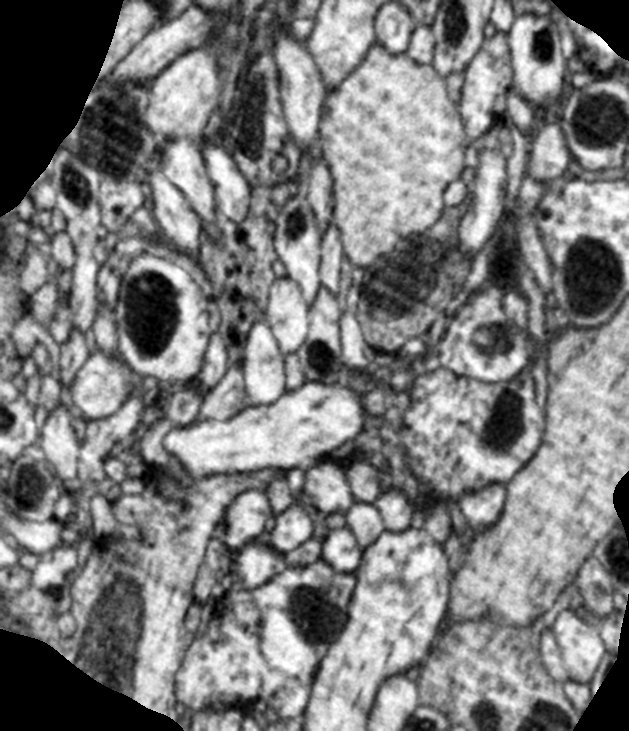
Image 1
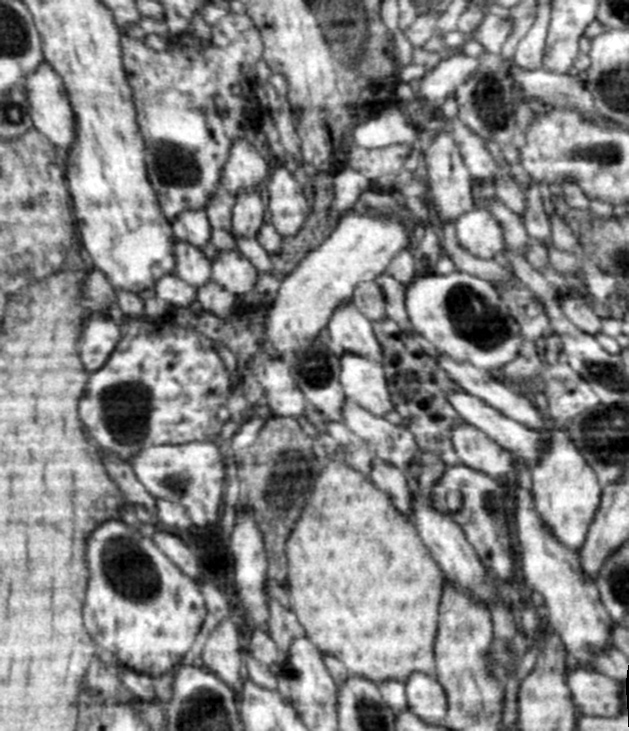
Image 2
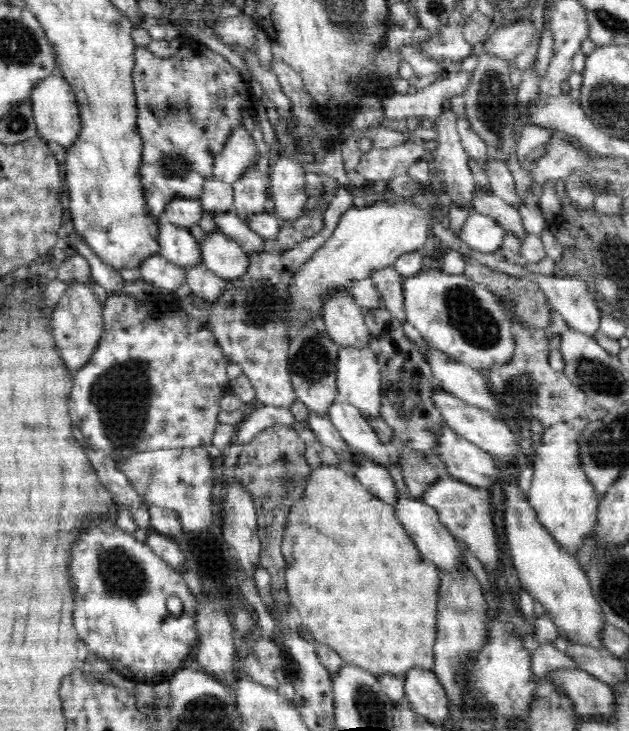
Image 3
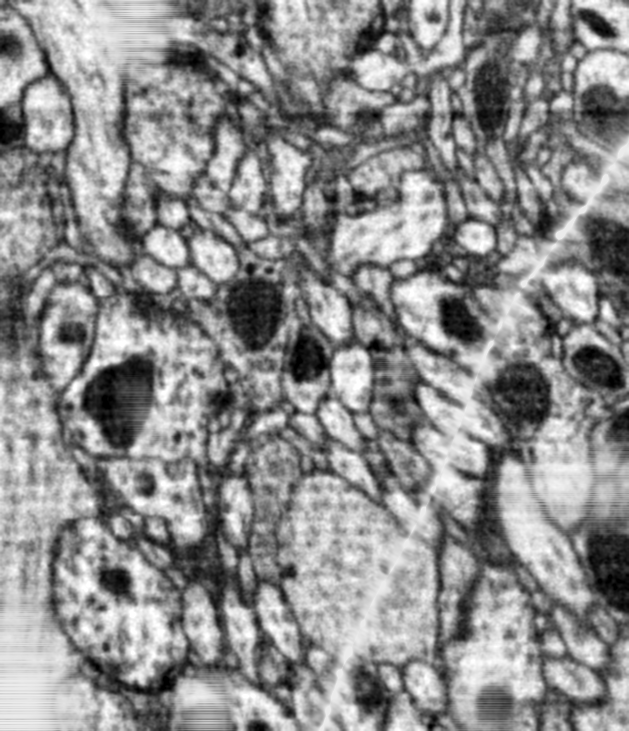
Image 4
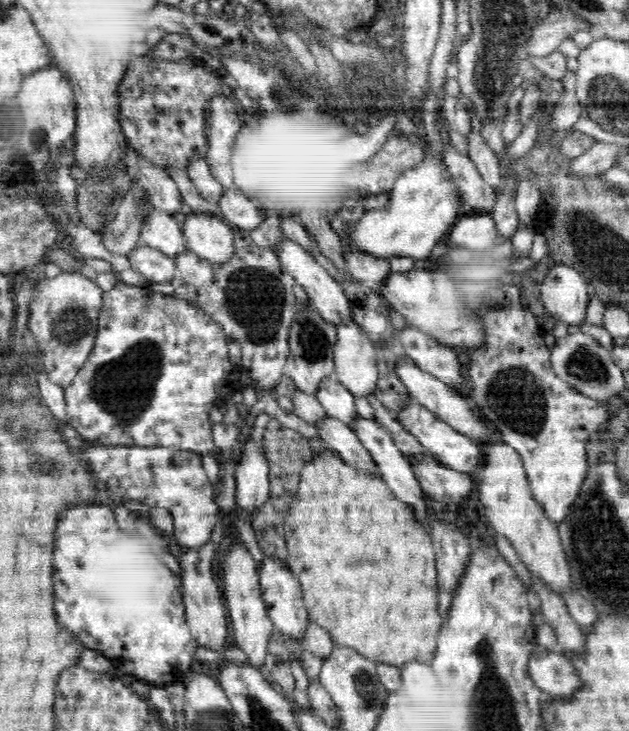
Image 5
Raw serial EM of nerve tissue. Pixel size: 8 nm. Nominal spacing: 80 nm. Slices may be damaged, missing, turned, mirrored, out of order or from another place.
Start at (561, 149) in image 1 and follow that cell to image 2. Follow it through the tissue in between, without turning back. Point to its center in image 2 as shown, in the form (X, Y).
(221, 654)

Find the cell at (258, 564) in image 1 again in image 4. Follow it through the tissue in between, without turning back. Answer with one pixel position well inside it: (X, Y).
(230, 146)

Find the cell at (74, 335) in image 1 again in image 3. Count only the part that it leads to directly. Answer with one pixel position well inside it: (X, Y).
(508, 216)

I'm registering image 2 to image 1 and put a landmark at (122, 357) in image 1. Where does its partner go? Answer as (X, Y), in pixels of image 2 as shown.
(480, 274)

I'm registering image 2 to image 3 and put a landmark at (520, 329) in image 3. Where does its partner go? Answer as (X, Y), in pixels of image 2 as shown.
(517, 326)

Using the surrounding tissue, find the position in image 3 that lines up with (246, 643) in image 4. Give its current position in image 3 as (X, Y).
(250, 637)

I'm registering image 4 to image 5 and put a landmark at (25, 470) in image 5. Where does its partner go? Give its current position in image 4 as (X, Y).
(21, 479)

